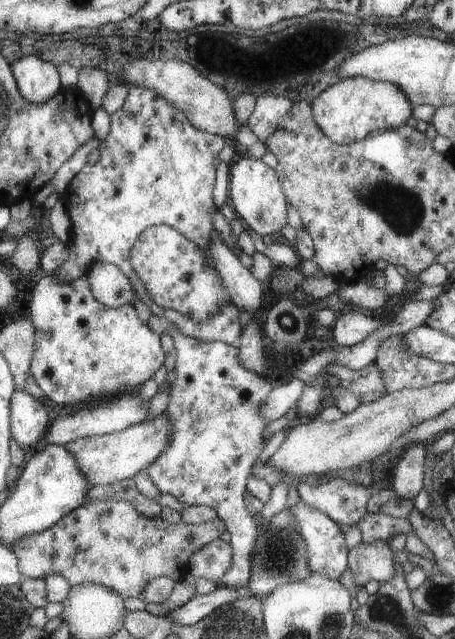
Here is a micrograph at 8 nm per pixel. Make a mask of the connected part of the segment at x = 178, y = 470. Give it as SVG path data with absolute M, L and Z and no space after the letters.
M151 314L147 322L156 332L162 332L165 328L173 331L174 348L177 351L174 367L177 378L171 385L171 399L165 410L172 427L172 442L169 442L146 472L161 493L170 493L185 506L207 506L218 513L231 534L229 543L232 547L232 564L218 579L217 587L245 588L253 575L252 555L255 553L258 527L243 503L243 491L253 463L257 461L259 453L267 444L263 441L263 431L271 421L260 414L260 409L264 407L265 398L272 393L273 381L245 369L237 359L237 345L232 346L220 341L200 341L183 335L177 329L173 329L167 318L155 314Z

